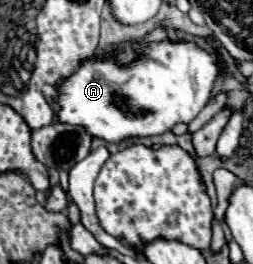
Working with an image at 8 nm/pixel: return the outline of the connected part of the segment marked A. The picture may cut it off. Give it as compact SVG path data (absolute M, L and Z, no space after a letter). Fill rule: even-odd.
M193 42L149 44L141 46L141 52L143 56L131 68L117 68L113 62L99 60L99 56L93 56L91 60L87 60L87 64L81 64L79 72L75 72L75 76L67 78L57 88L57 102L61 110L55 114L55 118L59 122L79 124L87 132L91 132L91 136L103 138L107 142L121 142L131 136L157 136L171 130L177 122L189 124L209 102L213 82L219 74L213 56Z

